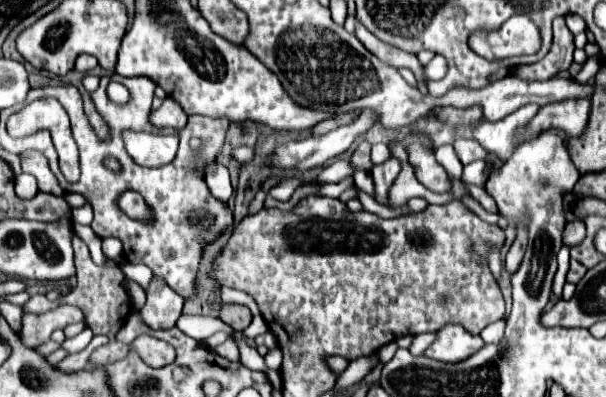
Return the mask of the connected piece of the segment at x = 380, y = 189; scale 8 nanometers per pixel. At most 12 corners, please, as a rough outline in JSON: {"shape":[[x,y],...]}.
{"shape":[[394,156],[372,168],[376,200],[388,204],[388,190],[398,174]]}

